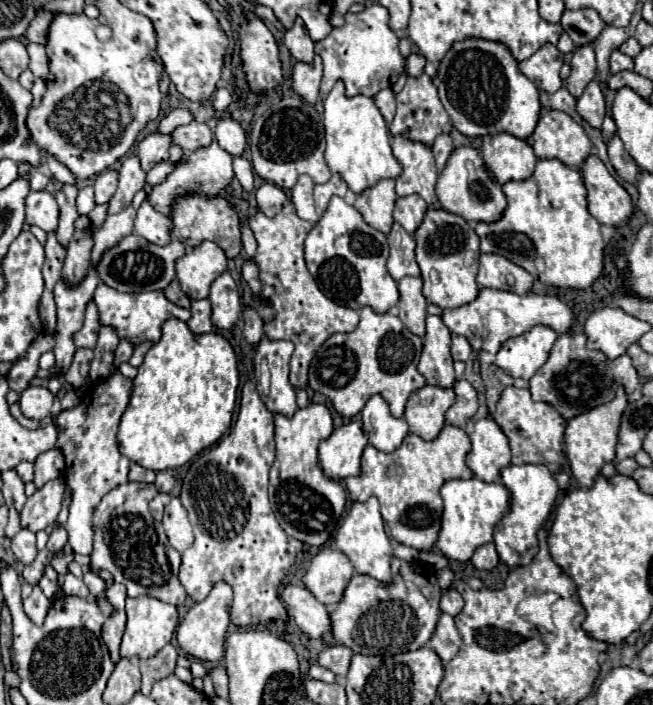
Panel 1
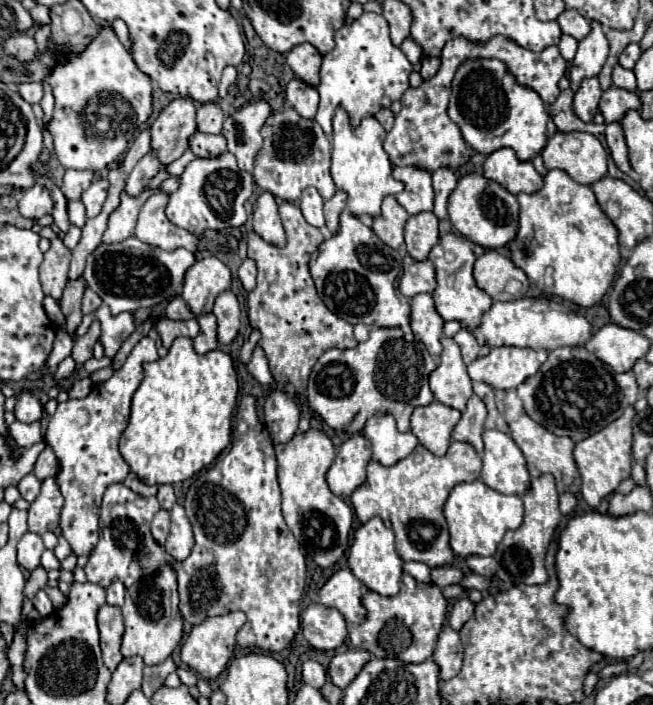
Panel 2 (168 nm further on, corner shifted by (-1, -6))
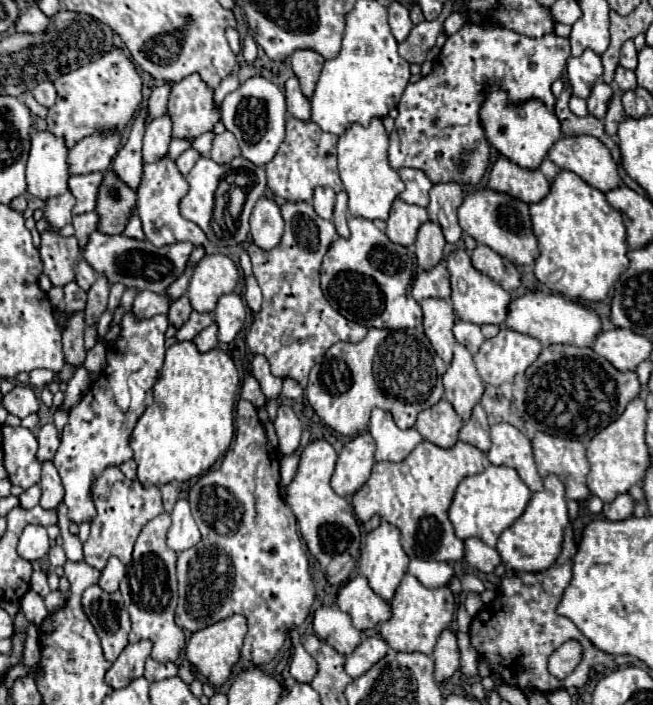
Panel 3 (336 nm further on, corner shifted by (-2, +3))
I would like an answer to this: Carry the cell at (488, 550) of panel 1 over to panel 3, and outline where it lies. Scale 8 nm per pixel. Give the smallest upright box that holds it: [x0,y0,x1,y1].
[464,538,502,574]

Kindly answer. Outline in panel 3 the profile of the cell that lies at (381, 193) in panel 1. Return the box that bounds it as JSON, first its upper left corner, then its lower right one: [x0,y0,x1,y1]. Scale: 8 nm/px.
[386,198,428,246]

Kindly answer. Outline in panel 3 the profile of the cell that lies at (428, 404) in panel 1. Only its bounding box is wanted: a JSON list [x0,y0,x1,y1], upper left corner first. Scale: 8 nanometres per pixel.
[416,400,462,448]

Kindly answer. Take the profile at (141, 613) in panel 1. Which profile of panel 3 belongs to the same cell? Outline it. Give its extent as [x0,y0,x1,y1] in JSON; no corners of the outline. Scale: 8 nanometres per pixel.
[120,512,186,662]

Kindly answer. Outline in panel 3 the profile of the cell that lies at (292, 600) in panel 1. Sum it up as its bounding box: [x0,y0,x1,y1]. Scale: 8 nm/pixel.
[314,606,360,654]

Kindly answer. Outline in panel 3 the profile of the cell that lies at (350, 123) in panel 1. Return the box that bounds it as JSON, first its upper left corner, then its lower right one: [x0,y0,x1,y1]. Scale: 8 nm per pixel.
[338,118,404,220]

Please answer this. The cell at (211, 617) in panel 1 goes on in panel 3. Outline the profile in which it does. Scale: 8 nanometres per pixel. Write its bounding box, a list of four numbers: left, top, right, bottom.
[186,614,246,684]

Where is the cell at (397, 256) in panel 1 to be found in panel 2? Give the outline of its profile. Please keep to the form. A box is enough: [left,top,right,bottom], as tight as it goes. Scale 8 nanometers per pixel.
[399,255,437,299]

